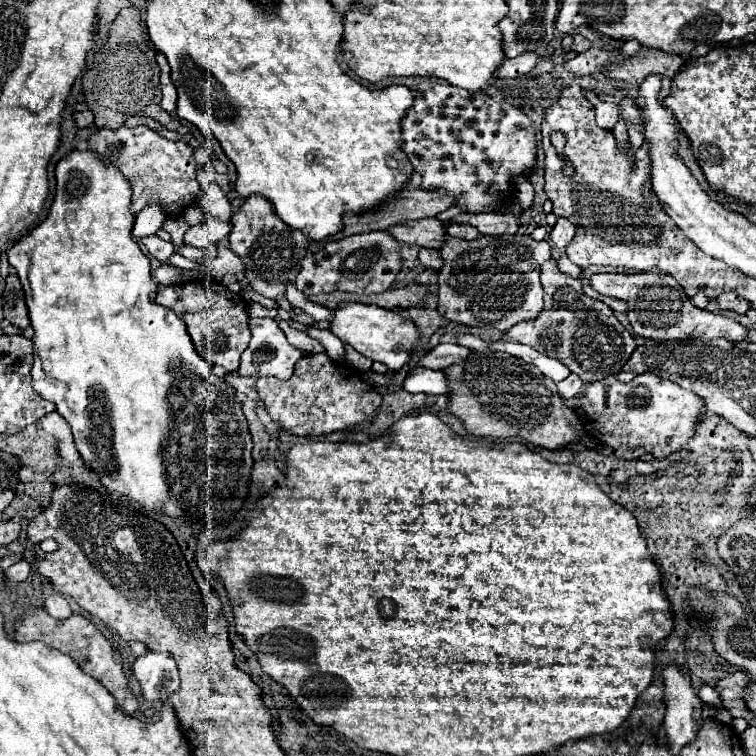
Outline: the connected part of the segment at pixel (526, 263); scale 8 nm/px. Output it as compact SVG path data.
M531 235L477 237L477 241L459 241L447 237L439 249L443 269L439 271L439 313L449 321L477 329L507 331L519 321L537 317L543 309L543 287L539 283L541 265L551 259L549 243L535 241Z

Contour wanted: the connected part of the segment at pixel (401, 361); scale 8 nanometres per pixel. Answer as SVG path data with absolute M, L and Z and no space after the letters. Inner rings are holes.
M341 303L339 309L335 309L333 319L329 319L329 323L329 331L335 333L343 343L349 343L355 351L359 351L371 361L385 363L391 371L399 371L409 361L413 345L421 337L421 329L411 319L405 319L399 313L377 305Z

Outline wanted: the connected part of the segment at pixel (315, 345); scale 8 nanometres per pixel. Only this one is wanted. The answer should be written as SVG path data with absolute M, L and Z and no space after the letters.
M279 321L279 327L287 333L287 339L289 339L295 347L299 347L303 353L321 353L321 351L325 351L323 345L321 345L317 339L311 339L307 333L293 329L287 321Z

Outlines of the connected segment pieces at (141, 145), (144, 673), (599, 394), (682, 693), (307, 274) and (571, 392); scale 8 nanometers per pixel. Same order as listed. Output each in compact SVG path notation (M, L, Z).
M145 125L135 129L99 129L89 137L87 151L95 153L105 165L117 167L119 173L131 183L133 217L137 217L137 213L151 203L159 203L169 217L183 215L183 211L195 203L199 193L199 179L195 173L197 161L193 157L193 147L185 141L169 141Z
M147 651L135 659L133 673L139 679L147 701L165 699L169 693L179 689L179 671L169 653Z
M641 373L629 383L621 383L617 377L607 377L605 381L589 383L583 389L583 393L577 397L575 413L579 415L581 423L585 425L589 437L615 449L615 457L639 459L641 455L651 453L657 459L665 459L671 453L683 449L693 439L697 427L703 423L701 421L703 407L705 407L705 401L701 401L701 397L697 397L693 391L685 391L677 383L665 381L653 373Z
M669 665L663 671L665 677L665 733L667 733L667 749L671 755L679 755L679 751L697 737L703 725L703 703L695 695L691 687L689 675L685 675L677 665Z
M369 231L339 241L327 241L315 255L305 257L297 275L297 287L303 295L325 295L331 291L347 291L359 295L381 293L393 285L401 269L399 243L387 231Z
M571 373L567 379L563 379L561 383L557 383L557 391L563 399L571 399L571 397L577 397L577 393L581 391L583 387L583 381L581 377L577 377L575 373Z

